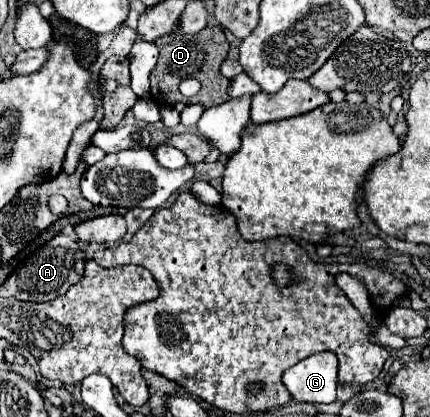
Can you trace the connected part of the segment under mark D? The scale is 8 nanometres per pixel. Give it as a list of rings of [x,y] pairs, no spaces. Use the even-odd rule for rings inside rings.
[[[208,25],[196,35],[170,33],[170,35],[156,39],[156,45],[160,49],[160,57],[158,57],[158,63],[156,63],[156,67],[152,69],[152,75],[150,75],[150,85],[152,85],[150,95],[152,95],[152,101],[156,105],[174,105],[174,103],[182,101],[186,105],[188,103],[202,103],[208,109],[208,107],[218,107],[218,105],[232,99],[232,97],[228,97],[230,79],[220,73],[220,65],[224,63],[224,59],[228,57],[228,51],[230,51],[230,45],[228,45],[224,31],[220,27]],[[188,77],[194,77],[202,83],[202,91],[200,91],[202,95],[184,97],[178,91],[180,81],[188,79]],[[198,97],[202,97],[202,99],[198,99]]]

